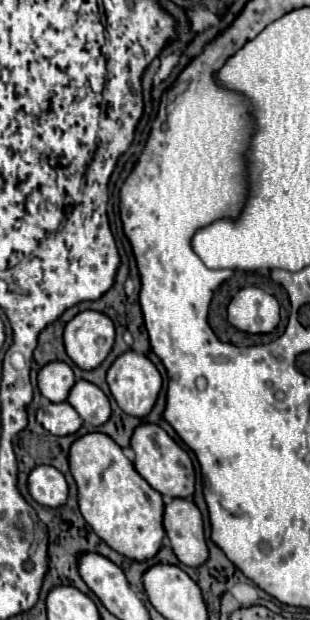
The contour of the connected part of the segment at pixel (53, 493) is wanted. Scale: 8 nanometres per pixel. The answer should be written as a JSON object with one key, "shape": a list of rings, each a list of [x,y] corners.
{"shape":[[[36,466],[28,476],[30,496],[48,508],[56,508],[66,504],[68,484],[60,470],[52,466]]]}

